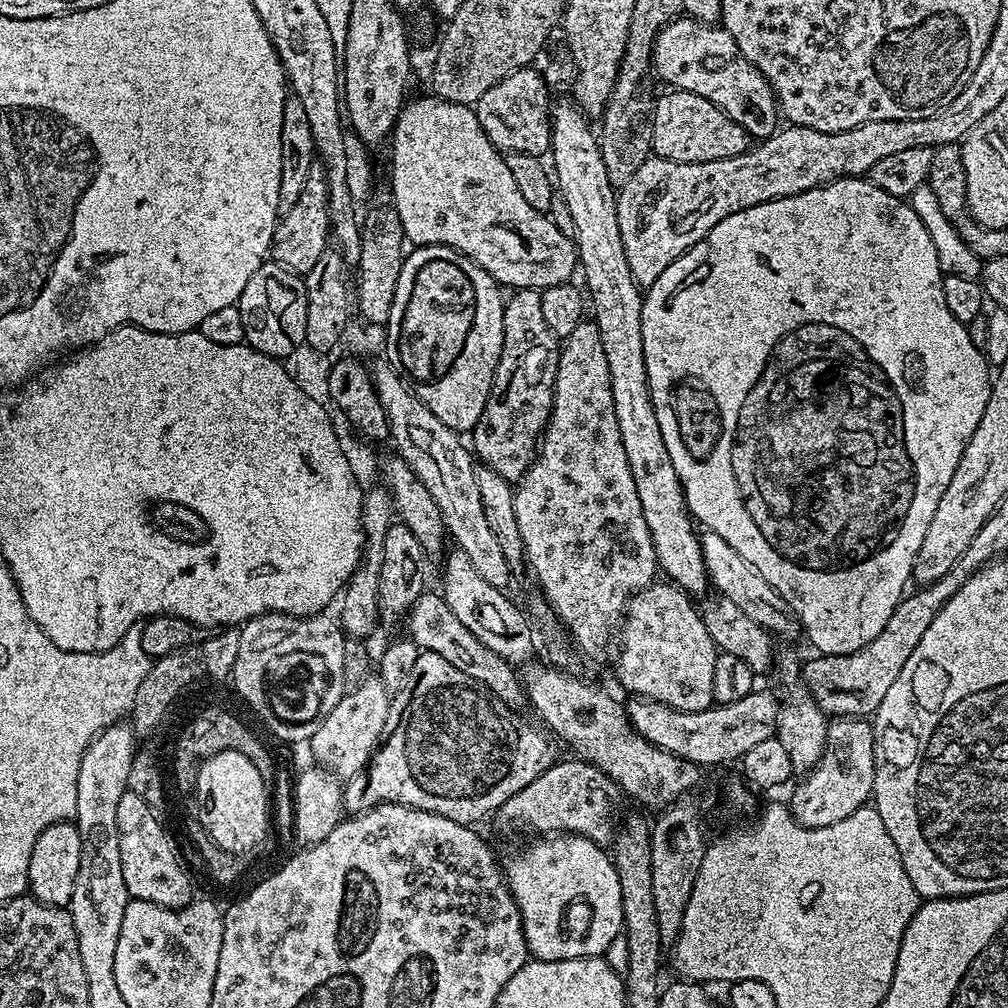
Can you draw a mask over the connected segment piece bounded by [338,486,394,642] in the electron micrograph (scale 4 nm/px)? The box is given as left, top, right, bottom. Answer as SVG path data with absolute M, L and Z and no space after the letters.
M377 486L377 488L371 489L369 487L365 491L363 518L364 554L360 558L360 565L356 567L338 600L338 605L340 604L338 623L344 629L345 637L356 642L364 642L364 639L375 630L376 623L382 619L380 599L378 598L378 582L382 570L382 542L386 542L386 530L394 523L392 495L389 494L387 488Z

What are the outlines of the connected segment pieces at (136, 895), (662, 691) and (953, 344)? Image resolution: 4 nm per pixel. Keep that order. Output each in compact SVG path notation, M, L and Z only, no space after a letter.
M127 791L118 802L118 850L122 850L122 878L126 882L126 890L133 900L154 902L167 908L185 908L194 899L192 893L192 876L180 857L180 848L176 840L164 829L159 820L157 809L150 807L138 794Z
M653 582L647 588L641 590L636 596L628 601L628 611L626 619L623 621L622 627L618 632L618 652L620 648L620 657L616 660L616 676L620 679L620 684L626 691L632 692L633 697L643 698L645 700L653 700L654 702L662 702L671 708L677 708L683 712L697 712L698 710L706 710L713 707L712 687L714 686L714 662L718 655L718 649L715 642L710 638L710 634L706 634L706 626L704 625L703 615L691 604L689 593L683 592L681 588L677 588L671 582Z
M843 176L843 177L842 177L842 178L841 178L841 179L840 179L840 180L832 180L832 181L831 181L831 182L829 182L829 184L823 184L823 185L822 185L822 186L818 186L818 187L817 187L817 188L811 188L811 189L810 189L810 190L806 190L806 191L805 191L805 192L803 192L803 193L802 193L802 194L794 194L794 195L793 195L793 196L787 196L787 197L786 197L786 198L774 198L774 199L773 199L773 200L771 200L771 201L770 201L770 202L762 202L762 203L761 203L761 204L759 204L759 205L758 205L758 206L750 206L750 210L738 210L738 214L730 214L730 218L722 218L722 222L718 222L718 226L714 226L714 230L710 230L710 234L706 234L706 238L702 238L702 239L701 239L701 240L699 240L699 242L698 242L698 243L696 243L696 245L695 245L695 246L694 246L694 247L693 247L693 248L691 248L691 249L690 249L690 250L686 250L686 251L685 251L685 252L683 252L683 253L682 253L682 254L681 254L681 255L680 255L680 257L679 257L679 258L677 258L677 260L675 260L675 261L674 261L674 262L670 262L670 266L666 266L666 270L662 270L662 274L658 274L658 282L654 282L654 283L653 283L653 284L652 284L652 285L651 285L651 286L649 286L649 288L648 288L648 289L647 289L647 290L646 290L646 292L647 292L647 295L648 295L648 296L649 296L649 297L650 297L650 300L651 300L651 296L650 296L650 295L652 295L652 300L653 300L653 302L654 302L654 303L656 303L656 304L668 304L668 308L664 308L664 309L660 309L660 308L652 308L652 306L648 306L648 307L645 307L645 310L644 310L644 323L645 323L645 326L644 326L644 337L643 337L643 338L642 338L642 354L643 354L643 355L644 355L644 357L645 357L645 358L646 358L646 378L647 378L647 379L648 379L648 389L649 389L649 390L650 390L650 398L651 398L651 399L652 399L652 405L653 405L653 406L654 406L654 414L655 414L655 415L656 415L656 417L657 417L657 418L658 418L658 430L662 430L662 442L666 442L666 451L667 451L667 452L669 452L669 454L670 454L670 462L674 462L674 470L675 470L675 471L676 471L676 473L677 473L677 474L678 474L678 478L679 478L679 479L680 479L680 485L681 485L681 486L682 486L682 490L683 490L683 491L684 491L684 497L685 497L685 498L686 498L686 502L687 502L687 503L688 503L688 511L689 511L689 512L691 512L691 514L692 514L692 518L693 518L693 521L695 521L695 523L696 523L696 524L697 524L697 525L700 525L700 526L703 526L703 527L704 527L704 528L705 528L705 529L707 529L707 531L710 531L710 532L713 532L713 533L714 533L714 534L718 534L718 535L720 535L720 537L721 537L721 538L726 538L726 542L730 542L730 546L734 546L734 550L738 550L738 554L742 554L742 558L746 558L746 562L750 562L750 566L754 566L754 570L758 570L758 574L762 574L762 578L766 578L766 582L770 582L770 586L774 586L774 590L778 590L778 594L782 594L782 598L786 598L786 602L787 602L787 603L788 603L788 605L789 605L789 606L790 606L790 610L794 610L794 614L795 614L795 615L796 615L796 618L797 618L797 620L799 620L799 621L800 621L800 626L801 626L801 629L803 629L803 631L804 631L804 632L805 632L805 633L806 633L806 636L807 636L807 632L808 632L808 636L809 636L809 638L810 638L810 639L812 639L812 644L813 644L813 646L814 646L814 647L816 647L816 649L815 649L815 651L816 651L816 652L817 652L817 653L820 653L820 654L823 654L823 655L826 655L826 656L841 656L841 655L842 655L842 654L854 654L854 653L855 653L855 652L857 652L857 651L858 651L858 650L862 650L862 649L863 649L863 648L864 648L864 647L866 647L866 645L867 645L867 644L869 644L869 643L870 643L870 642L874 642L874 638L878 638L878 634L882 634L882 626L886 626L886 622L890 622L890 614L894 614L894 610L895 610L895 609L896 609L896 607L898 607L898 606L899 606L899 604L900 604L900 602L901 602L901 600L903 600L903 599L904 599L904 597L905 597L905 595L906 595L906 589L907 589L907 588L908 588L908 587L909 587L909 585L908 585L908 586L907 586L907 584L910 584L910 581L911 581L911 580L912 580L912 567L913 567L913 566L914 566L914 558L915 558L915 557L916 557L916 555L917 555L917 554L918 554L918 546L922 546L922 538L926 538L926 526L930 526L930 518L934 518L934 510L938 510L938 502L939 502L939 501L940 501L940 499L941 499L941 498L942 498L942 494L946 494L946 486L950 486L950 478L954 478L954 470L958 470L958 462L959 462L959 461L960 461L960 459L961 459L961 458L962 458L962 450L966 450L966 446L967 446L967 445L968 445L968 443L969 443L969 442L970 442L970 438L971 438L971 437L972 437L972 435L973 435L973 434L974 434L974 430L975 430L975 429L976 429L976 427L977 427L977 426L978 426L978 422L982 422L982 410L986 410L986 402L987 402L987 401L988 401L988 393L989 393L989 391L990 391L990 372L989 372L989 376L988 376L988 371L990 371L990 365L989 365L989 363L988 363L988 361L987 361L987 359L986 359L986 357L985 357L985 355L984 355L984 353L983 353L983 351L982 351L982 350L981 350L981 349L980 349L980 348L979 348L979 347L978 347L978 346L974 346L974 342L970 342L970 334L969 334L969 333L968 333L968 330L967 330L967 327L966 327L966 325L964 325L964 324L963 324L963 323L962 323L962 322L958 322L958 318L954 318L954 314L950 314L950 309L948 309L948 308L947 308L947 306L946 306L946 297L944 297L944 295L943 295L943 294L942 294L942 282L943 282L943 281L944 281L944 278L945 278L945 275L944 275L944 273L943 273L943 272L941 272L941 270L940 270L940 267L939 267L939 266L938 266L938 253L937 253L937 252L936 252L936 251L934 251L934 242L930 242L930 234L926 234L926 226L925 226L925 225L924 225L924 223L923 223L923 222L922 222L922 218L918 218L918 214L914 214L914 210L913 210L913 209L912 209L912 205L911 205L911 203L909 203L909 201L908 201L908 200L907 200L907 199L904 199L904 198L901 198L901 197L899 197L899 196L895 196L895 195L894 195L894 194L886 194L886 190L878 190L878 186L874 186L874 185L873 185L873 184L872 184L872 181L871 181L871 180L869 180L869 179L867 179L867 178L861 178L861 177L858 177L858 176Z

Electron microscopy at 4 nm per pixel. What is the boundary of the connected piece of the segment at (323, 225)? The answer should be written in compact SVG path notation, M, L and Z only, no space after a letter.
M317 162L310 166L310 174L306 174L306 183L302 185L302 195L298 202L294 202L290 214L277 219L272 235L270 260L303 278L329 248L328 182L324 179L324 165Z

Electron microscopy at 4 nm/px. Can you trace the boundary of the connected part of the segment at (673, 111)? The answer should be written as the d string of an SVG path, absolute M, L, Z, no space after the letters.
M679 90L665 91L665 96L655 101L652 110L652 149L657 156L673 160L674 162L718 162L718 158L734 158L738 154L747 152L750 147L750 137L734 118L730 118L714 102L702 98L693 92Z

